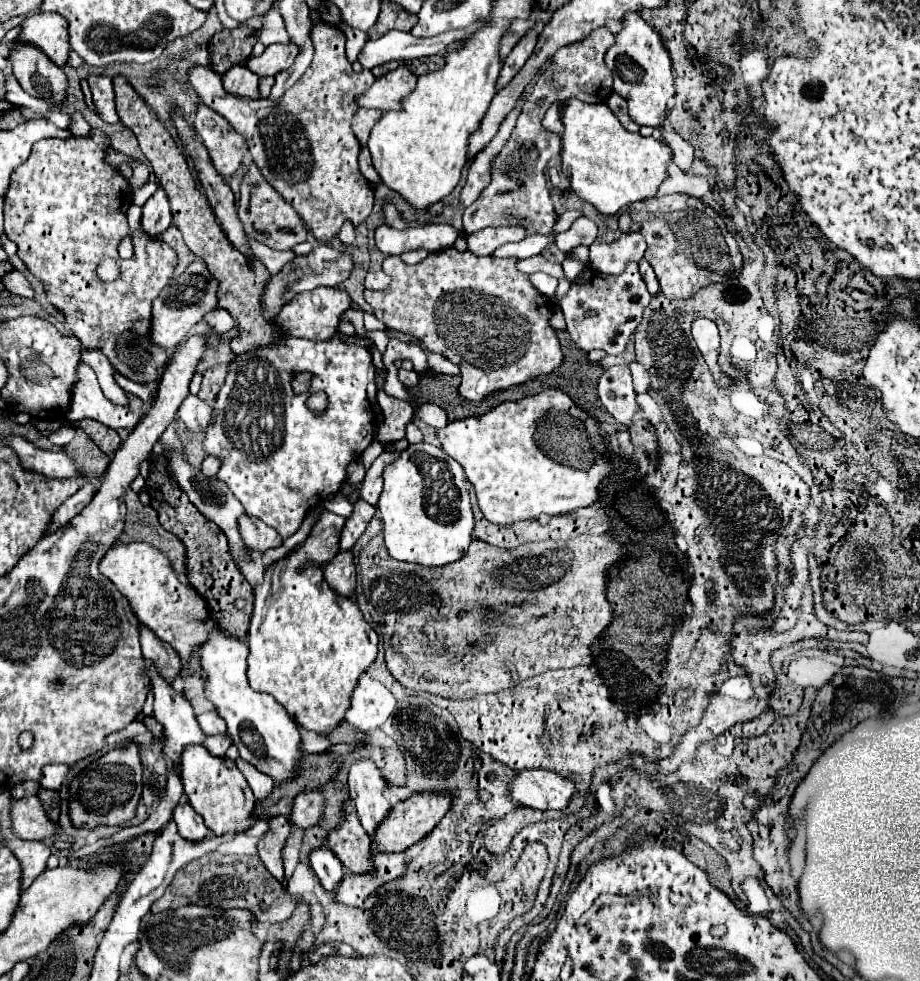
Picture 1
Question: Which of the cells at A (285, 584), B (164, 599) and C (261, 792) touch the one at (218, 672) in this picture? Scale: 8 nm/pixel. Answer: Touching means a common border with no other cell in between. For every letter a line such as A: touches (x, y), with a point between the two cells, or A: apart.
A: touches (265, 692)
B: touches (207, 640)
C: touches (257, 769)

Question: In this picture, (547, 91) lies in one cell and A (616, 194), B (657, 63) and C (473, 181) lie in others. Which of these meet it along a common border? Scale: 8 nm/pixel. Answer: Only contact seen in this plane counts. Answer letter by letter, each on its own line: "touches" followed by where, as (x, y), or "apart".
A: touches (561, 104)
B: touches (607, 66)
C: touches (498, 155)

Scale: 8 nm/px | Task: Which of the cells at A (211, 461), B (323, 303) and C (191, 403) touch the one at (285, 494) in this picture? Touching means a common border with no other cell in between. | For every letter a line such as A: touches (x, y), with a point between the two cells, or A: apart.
A: touches (221, 461)
B: touches (310, 339)
C: touches (212, 418)

